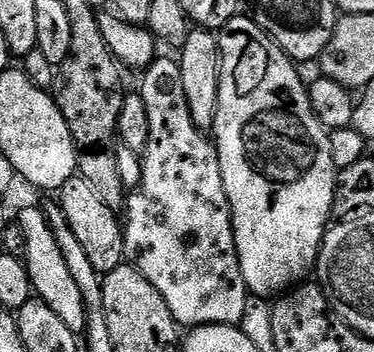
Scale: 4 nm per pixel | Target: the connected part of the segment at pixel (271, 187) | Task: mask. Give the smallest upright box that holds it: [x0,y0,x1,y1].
[211,17,338,301]

